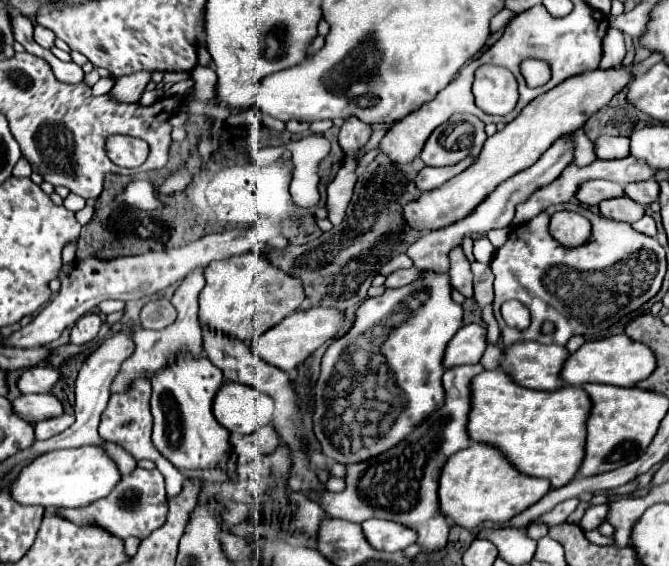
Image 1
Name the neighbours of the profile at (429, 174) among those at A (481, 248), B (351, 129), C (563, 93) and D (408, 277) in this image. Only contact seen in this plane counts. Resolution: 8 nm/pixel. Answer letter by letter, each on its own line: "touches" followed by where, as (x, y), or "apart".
A: apart
B: apart
C: touches (451, 178)
D: apart

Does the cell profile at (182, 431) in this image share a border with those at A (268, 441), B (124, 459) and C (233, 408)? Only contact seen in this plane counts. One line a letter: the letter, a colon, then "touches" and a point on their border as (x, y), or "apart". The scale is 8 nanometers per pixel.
A: touches (232, 450)
B: apart
C: touches (214, 415)

